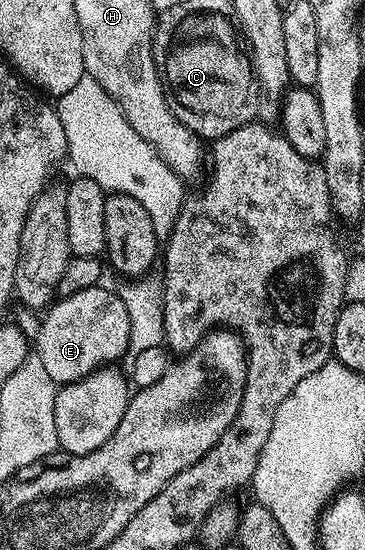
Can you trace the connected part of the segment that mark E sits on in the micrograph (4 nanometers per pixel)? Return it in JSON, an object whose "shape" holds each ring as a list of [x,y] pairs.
{"shape":[[[98,284],[91,288],[83,288],[66,298],[57,298],[44,311],[45,319],[37,330],[35,338],[35,357],[43,360],[51,380],[58,384],[78,382],[93,373],[94,370],[106,365],[116,363],[116,358],[126,357],[129,349],[129,317],[127,308],[123,304],[120,293],[104,290],[104,285]]]}

